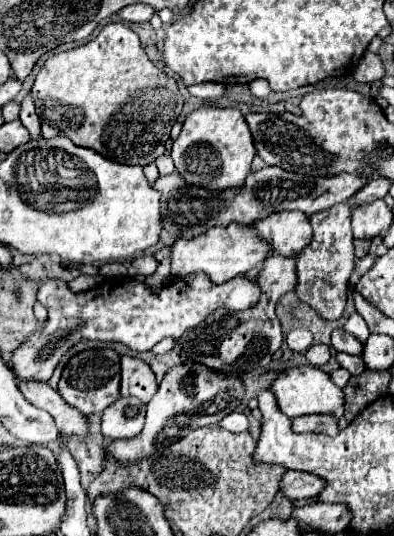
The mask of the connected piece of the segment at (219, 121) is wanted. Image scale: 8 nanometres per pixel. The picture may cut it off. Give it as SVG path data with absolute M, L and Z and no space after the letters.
M235 107L195 109L193 113L187 115L183 129L181 129L181 135L173 141L173 149L171 149L171 157L175 161L175 169L179 171L179 175L183 175L183 179L187 183L195 183L195 187L207 187L207 191L225 191L225 189L243 187L243 179L251 173L251 163L253 163L255 153L257 151L255 151L249 127L245 123L245 117Z

